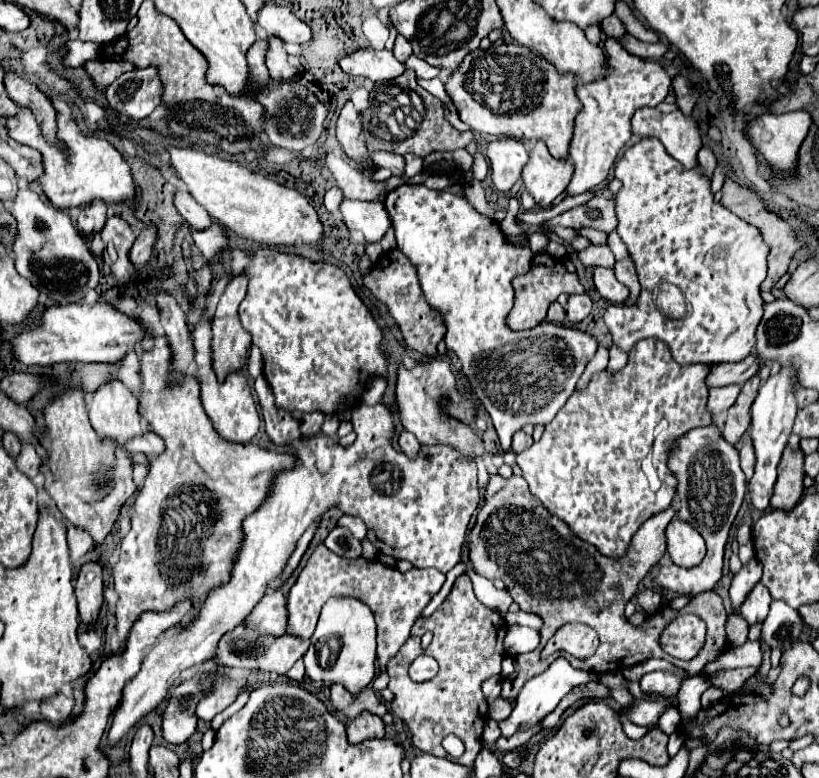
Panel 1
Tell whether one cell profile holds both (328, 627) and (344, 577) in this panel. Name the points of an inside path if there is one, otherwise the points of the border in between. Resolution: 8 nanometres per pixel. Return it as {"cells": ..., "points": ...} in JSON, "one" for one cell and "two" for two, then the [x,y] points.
{"cells":"two","points":[[309,640],[316,630],[323,606],[331,598],[356,598],[369,606],[376,620],[376,659]]}

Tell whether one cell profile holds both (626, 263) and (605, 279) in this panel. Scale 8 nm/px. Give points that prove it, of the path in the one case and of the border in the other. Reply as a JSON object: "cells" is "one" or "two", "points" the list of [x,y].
{"cells":"two","points":[[614,269],[614,273],[617,277],[617,280],[619,280],[621,284],[624,284],[629,289],[629,297],[623,303]]}

